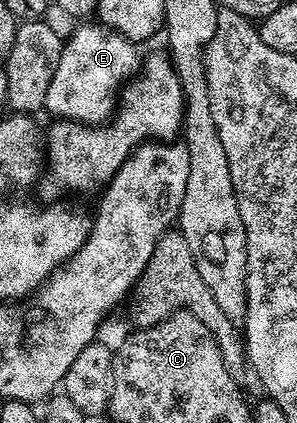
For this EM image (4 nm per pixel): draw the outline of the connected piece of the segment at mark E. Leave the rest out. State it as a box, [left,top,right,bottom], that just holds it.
[44,23,140,126]

